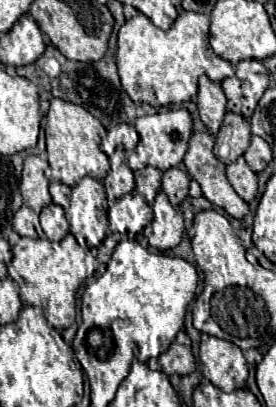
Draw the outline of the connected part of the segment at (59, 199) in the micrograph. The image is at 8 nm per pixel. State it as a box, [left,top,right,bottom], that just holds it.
[50,182,70,210]

